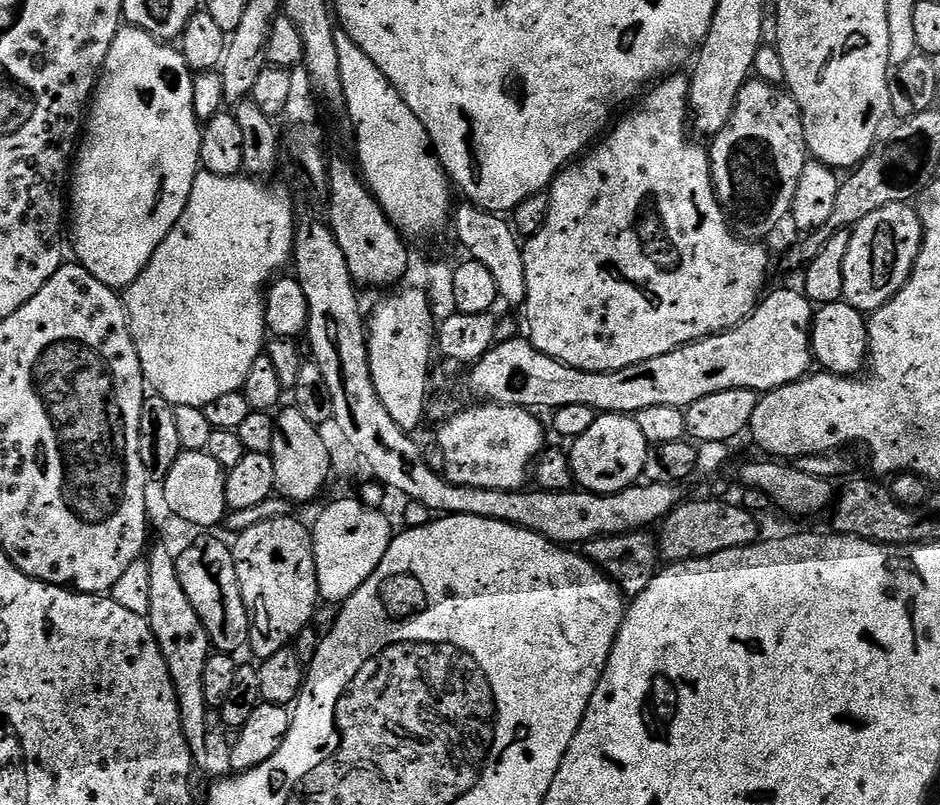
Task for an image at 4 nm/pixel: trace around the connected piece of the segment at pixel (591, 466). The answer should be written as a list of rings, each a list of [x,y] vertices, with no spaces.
[[[628,414],[597,415],[594,426],[577,440],[571,441],[570,467],[575,483],[583,491],[609,496],[630,488],[644,476],[648,464],[650,444],[644,439],[637,421]]]

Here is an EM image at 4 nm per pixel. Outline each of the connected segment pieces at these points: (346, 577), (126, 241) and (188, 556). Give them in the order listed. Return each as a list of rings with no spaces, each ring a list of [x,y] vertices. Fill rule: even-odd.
[[[356,498],[336,500],[321,510],[316,525],[313,523],[310,528],[321,601],[348,600],[366,583],[370,574],[374,574],[394,535],[391,522],[383,514],[383,511],[368,508]]]
[[[121,27],[116,33],[114,42],[110,46],[108,56],[104,59],[103,71],[96,81],[94,99],[86,113],[86,127],[82,133],[82,139],[78,144],[78,151],[74,156],[74,167],[70,172],[70,248],[76,251],[75,259],[94,278],[98,278],[100,284],[113,290],[127,290],[146,270],[146,266],[152,261],[152,256],[158,250],[158,246],[170,234],[170,230],[180,220],[184,207],[188,201],[188,195],[192,189],[192,183],[196,180],[200,164],[200,152],[202,153],[202,124],[195,114],[193,73],[184,60],[183,51],[167,48],[156,41],[157,37],[151,32],[145,32],[143,27]]]
[[[201,538],[190,546],[176,562],[175,575],[179,589],[191,605],[211,641],[211,647],[220,654],[236,654],[250,636],[250,608],[240,589],[240,579],[236,573],[236,563],[232,549],[220,540]]]

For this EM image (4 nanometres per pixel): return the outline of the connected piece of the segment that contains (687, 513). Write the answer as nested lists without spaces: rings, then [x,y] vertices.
[[[692,500],[689,504],[687,501],[664,517],[658,548],[668,562],[703,560],[705,556],[725,552],[727,548],[744,548],[747,544],[757,543],[762,533],[756,520],[759,519],[742,506],[724,505],[720,500]]]

